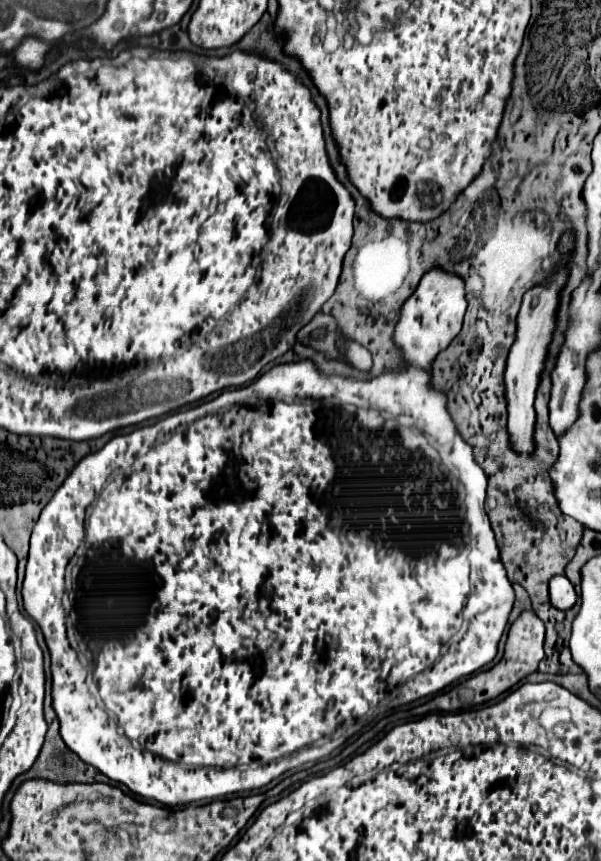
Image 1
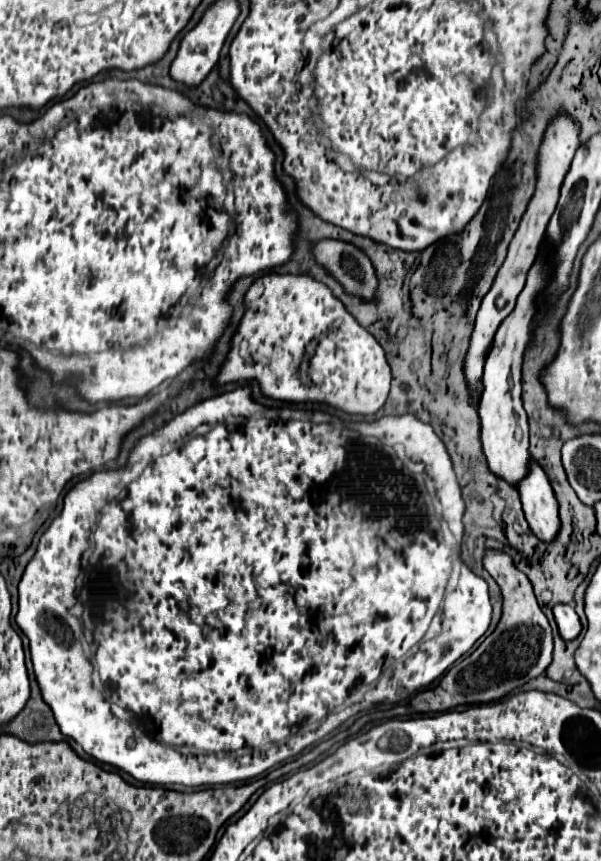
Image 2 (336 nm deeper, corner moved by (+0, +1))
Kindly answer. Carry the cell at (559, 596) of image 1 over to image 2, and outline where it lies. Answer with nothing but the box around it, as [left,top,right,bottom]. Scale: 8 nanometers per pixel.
[552,604,582,642]

